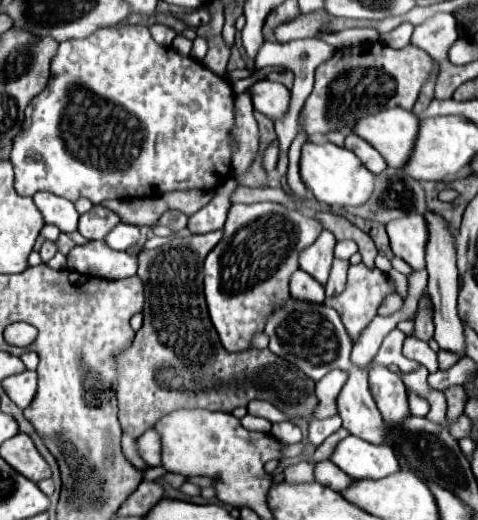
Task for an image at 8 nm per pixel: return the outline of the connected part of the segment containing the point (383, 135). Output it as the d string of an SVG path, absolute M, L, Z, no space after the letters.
M401 107L379 111L375 115L367 115L367 117L359 119L359 123L355 123L355 127L351 127L351 133L359 135L361 139L367 139L371 143L371 147L375 147L383 155L385 163L389 167L397 167L397 169L401 169L407 163L415 137L417 137L417 131L419 131L419 119L411 111L403 111Z

